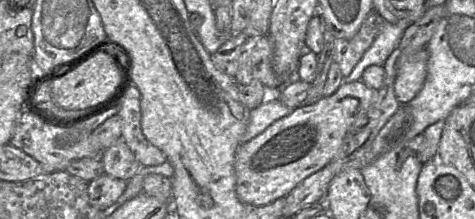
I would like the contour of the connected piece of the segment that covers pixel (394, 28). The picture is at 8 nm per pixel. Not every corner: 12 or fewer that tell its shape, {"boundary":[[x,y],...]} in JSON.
{"boundary":[[383,21],[373,44],[345,82],[360,80],[370,65],[383,65],[409,24]]}

